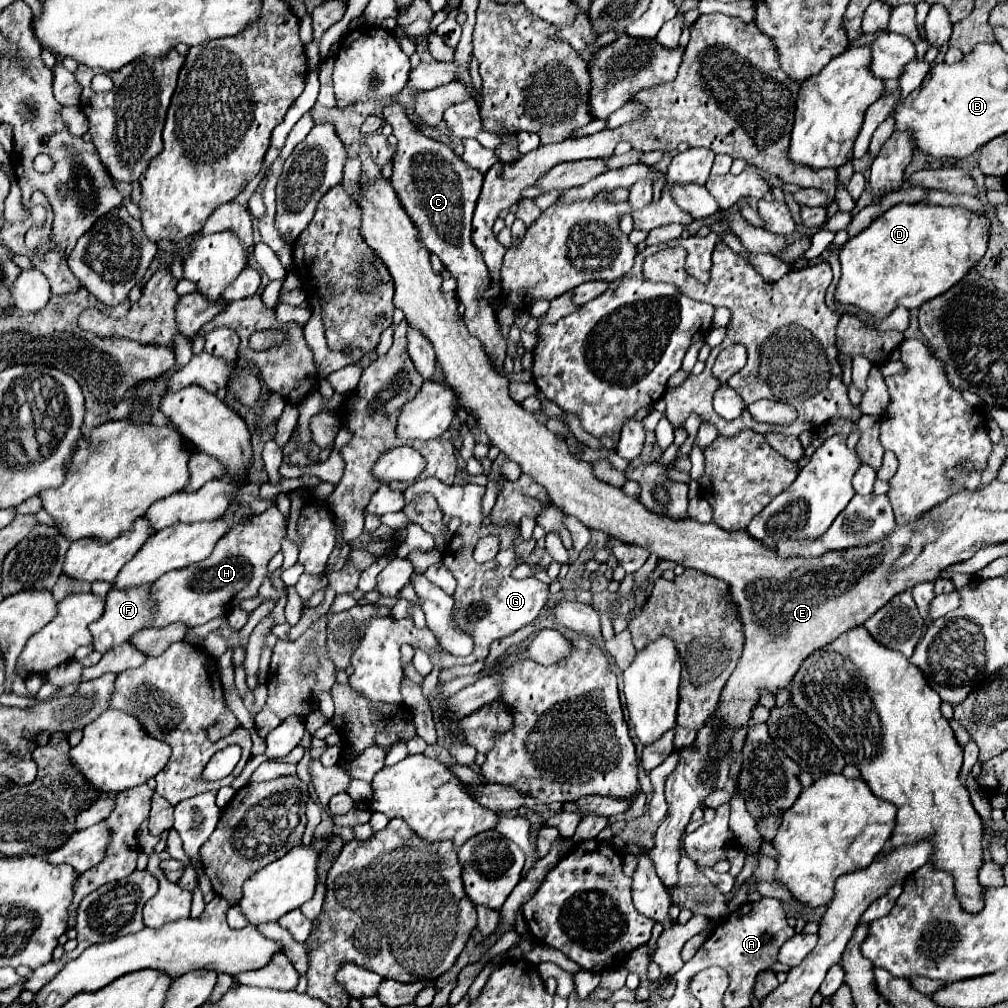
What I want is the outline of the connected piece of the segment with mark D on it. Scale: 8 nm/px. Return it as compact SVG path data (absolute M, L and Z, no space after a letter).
M899 203L887 213L877 217L865 231L849 239L839 253L841 279L835 289L835 299L841 303L853 303L875 319L885 317L897 305L907 309L921 307L925 301L949 291L957 285L969 269L985 255L989 241L989 221L983 213L973 213L965 207L943 207L931 203Z

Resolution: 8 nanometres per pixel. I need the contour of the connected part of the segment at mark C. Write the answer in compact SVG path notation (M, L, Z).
M401 103L385 105L383 119L387 125L393 127L393 135L399 139L393 161L391 185L401 205L405 207L405 213L419 229L419 241L423 243L423 247L435 253L457 281L457 297L459 303L465 305L465 327L473 337L485 343L485 351L487 355L491 355L493 365L501 369L507 343L501 335L501 327L491 301L483 297L489 289L491 277L481 251L473 245L471 239L471 217L481 191L483 175L465 165L463 159L459 159L459 155L455 155L449 145L423 135L407 117Z

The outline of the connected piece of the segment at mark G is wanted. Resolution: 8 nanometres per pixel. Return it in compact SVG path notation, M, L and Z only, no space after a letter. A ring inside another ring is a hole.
M423 479L423 481L415 481L413 485L407 487L405 491L405 501L411 503L417 499L417 495L423 493L431 493L441 511L449 517L459 517L461 525L455 531L451 543L447 545L445 553L443 553L443 563L447 565L447 569L453 573L453 577L457 579L457 589L455 589L455 619L457 625L463 631L469 631L469 635L473 635L475 639L475 649L469 657L453 657L445 651L441 651L441 667L455 667L455 665L471 665L477 659L485 659L489 655L489 645L495 639L503 639L511 633L515 633L517 629L525 627L527 623L531 623L539 611L545 607L547 599L549 599L549 585L539 581L537 577L527 577L527 579L513 579L513 569L517 567L517 553L515 553L515 539L519 533L519 527L515 523L507 523L507 525L483 525L483 511L481 511L481 501L485 495L485 487L481 485L445 485L439 479ZM483 535L497 535L501 539L501 549L497 553L497 557L489 563L475 563L473 561L473 547L477 543L479 537Z

